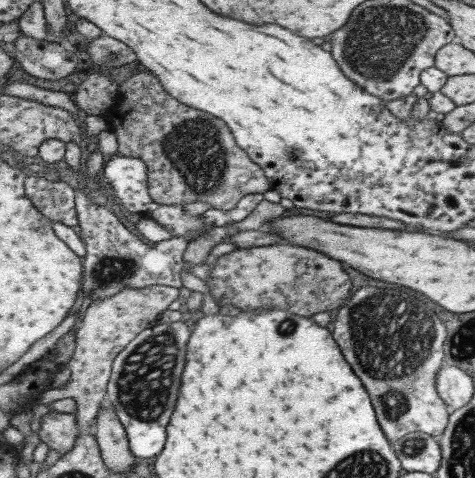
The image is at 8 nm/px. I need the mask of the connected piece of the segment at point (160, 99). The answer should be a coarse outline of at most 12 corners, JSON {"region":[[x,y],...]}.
{"region":[[147,72],[103,116],[158,203],[272,189],[221,118]]}

